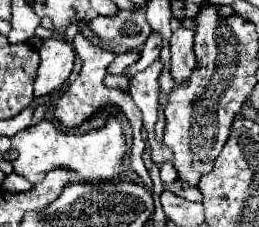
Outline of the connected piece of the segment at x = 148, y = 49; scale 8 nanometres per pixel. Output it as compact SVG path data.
M151 32L151 36L149 36L149 38L147 38L147 42L145 42L145 50L141 52L141 60L139 60L137 64L129 66L129 68L125 70L125 76L127 76L127 78L131 78L131 76L133 76L133 72L137 72L137 70L145 70L147 66L151 66L151 64L159 58L161 46L163 46L163 40L159 38L159 34Z

